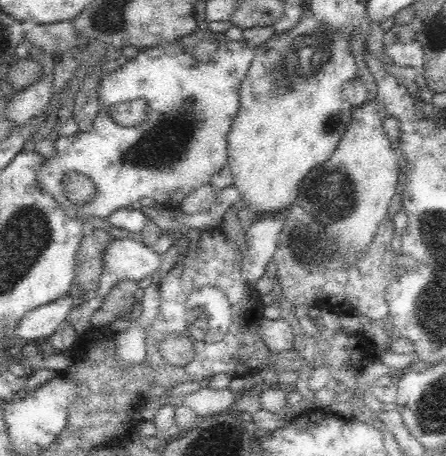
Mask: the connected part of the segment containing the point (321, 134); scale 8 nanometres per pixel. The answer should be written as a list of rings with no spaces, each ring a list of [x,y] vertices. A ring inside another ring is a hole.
[[[308,10],[303,14],[303,17],[294,28],[282,34],[275,32],[270,40],[256,47],[255,59],[252,61],[240,85],[239,110],[236,117],[234,117],[234,122],[232,122],[232,130],[230,130],[230,134],[227,136],[227,165],[230,167],[230,171],[232,171],[232,184],[238,187],[240,195],[242,195],[242,205],[240,207],[249,207],[252,212],[276,212],[276,210],[288,208],[295,202],[300,183],[303,182],[314,166],[319,166],[319,164],[326,162],[332,156],[344,133],[347,131],[348,125],[351,123],[353,107],[343,95],[342,88],[348,80],[356,78],[357,70],[354,54],[352,54],[350,46],[350,39],[344,33],[324,26],[324,23],[314,19],[314,15]]]

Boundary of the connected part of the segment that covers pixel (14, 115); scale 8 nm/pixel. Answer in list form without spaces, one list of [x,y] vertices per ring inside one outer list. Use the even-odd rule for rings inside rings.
[[[44,75],[30,86],[14,91],[10,95],[6,117],[12,123],[12,128],[44,115],[50,108],[52,86],[53,81]]]

